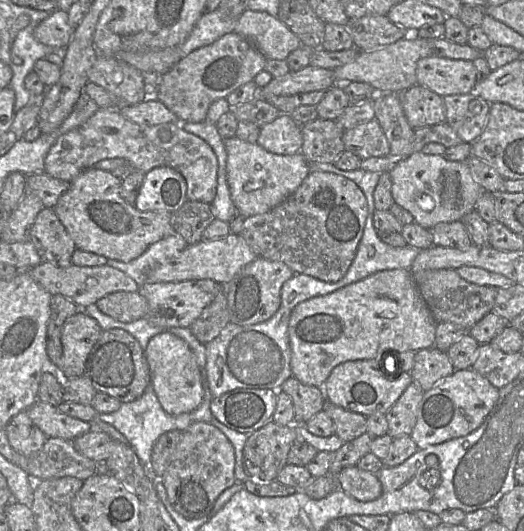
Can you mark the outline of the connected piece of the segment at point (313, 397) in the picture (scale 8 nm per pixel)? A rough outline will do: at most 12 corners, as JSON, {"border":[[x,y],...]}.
{"border":[[293,376],[279,390],[293,402],[295,425],[305,426],[325,406],[323,388]]}

